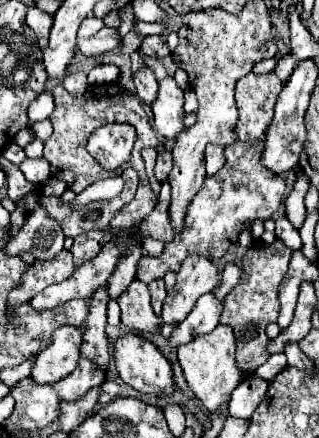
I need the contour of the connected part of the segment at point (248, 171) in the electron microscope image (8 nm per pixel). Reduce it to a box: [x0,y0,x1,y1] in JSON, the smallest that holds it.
[137,72,285,284]

